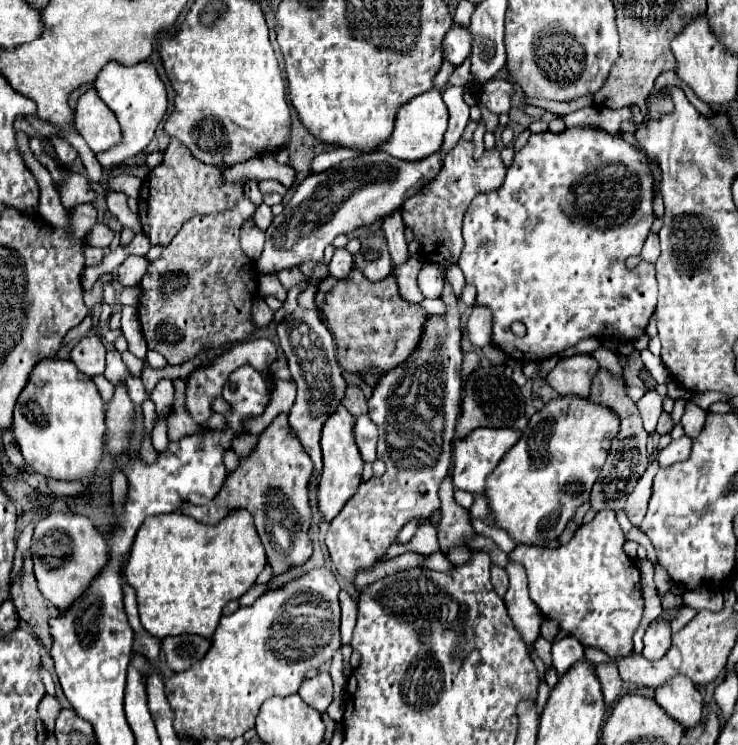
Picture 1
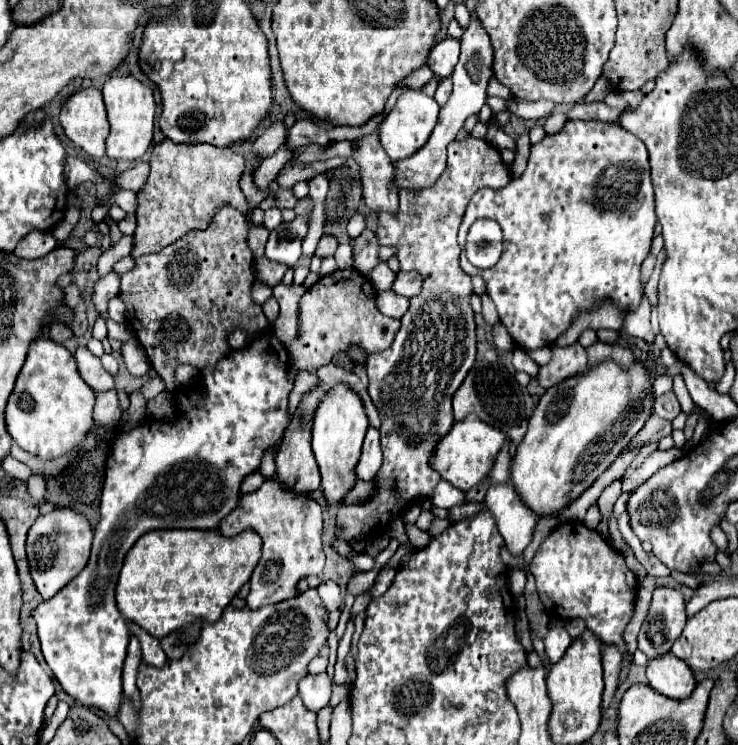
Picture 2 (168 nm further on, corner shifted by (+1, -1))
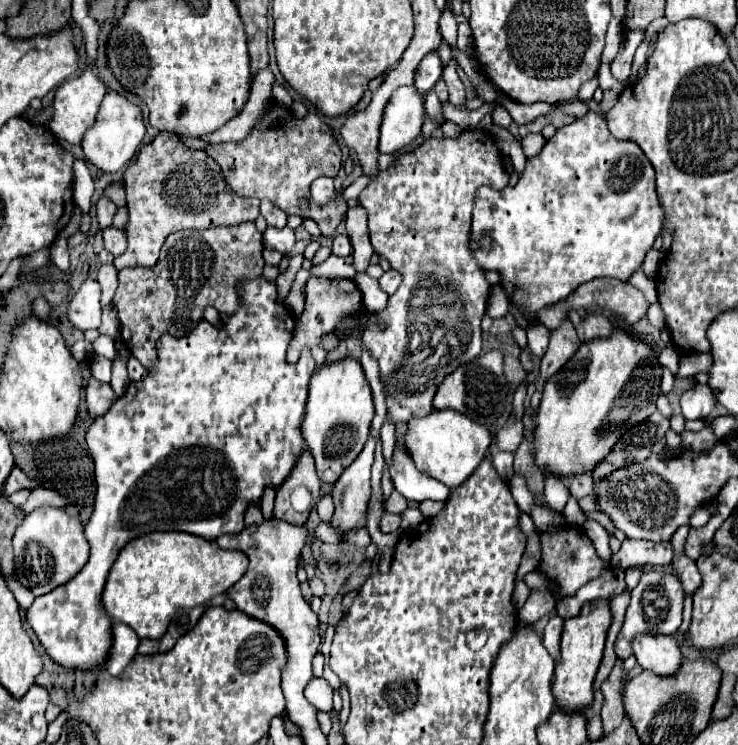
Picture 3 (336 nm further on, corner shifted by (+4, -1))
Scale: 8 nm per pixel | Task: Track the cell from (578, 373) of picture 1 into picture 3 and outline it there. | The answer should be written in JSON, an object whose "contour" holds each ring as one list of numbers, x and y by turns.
{"contour":[[568,320,550,334,550,346,540,362,540,376,548,378,548,376,556,374,572,358,572,354,578,348,580,348,578,334,576,334,572,322]]}

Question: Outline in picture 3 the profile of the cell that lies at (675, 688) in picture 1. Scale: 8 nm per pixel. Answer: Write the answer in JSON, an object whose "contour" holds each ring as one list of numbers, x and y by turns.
{"contour":[[636,636,634,656,644,670,656,676,674,676,682,666,682,654,674,636]]}

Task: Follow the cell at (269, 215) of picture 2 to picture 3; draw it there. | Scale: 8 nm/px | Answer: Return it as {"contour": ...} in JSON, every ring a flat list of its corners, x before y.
{"contour":[[264,200,264,202,260,204,260,210,262,210,262,216,266,218,268,226,274,226,274,228,284,228,284,226,286,226,286,218,288,218,288,216,286,216,280,208,272,206,272,202]]}

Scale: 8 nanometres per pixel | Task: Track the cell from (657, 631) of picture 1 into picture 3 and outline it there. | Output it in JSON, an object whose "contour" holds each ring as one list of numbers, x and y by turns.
{"contour":[[646,570,646,574,640,578,638,586,632,590,632,600,626,610,626,620,624,620,624,626,616,640,618,658,628,658,632,654,632,642,638,634,674,636,682,622,682,602,684,602,684,590,674,574]]}

